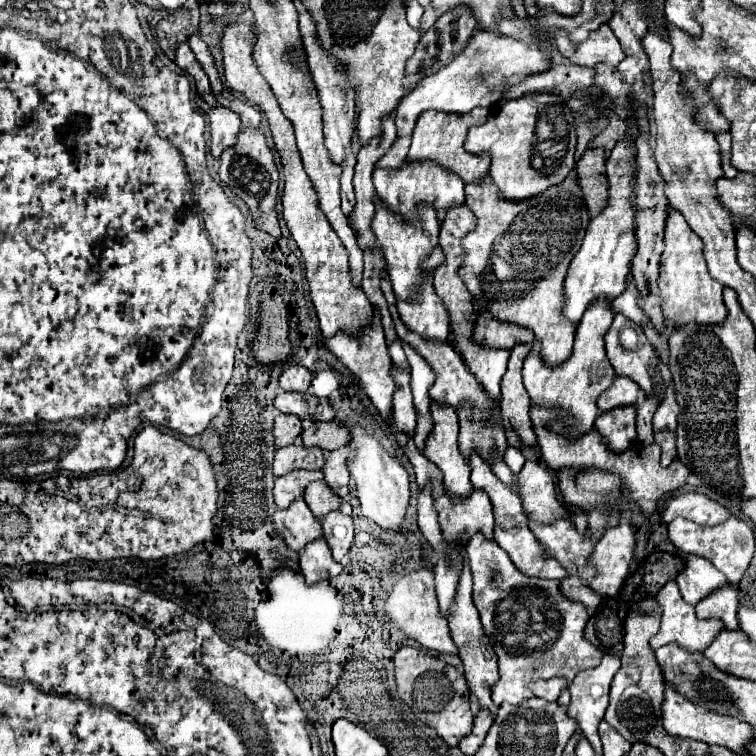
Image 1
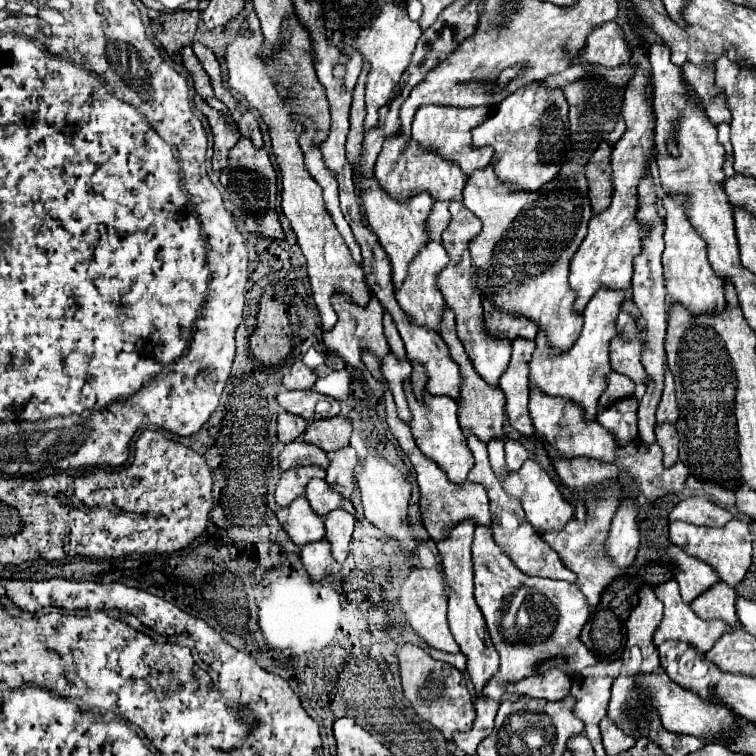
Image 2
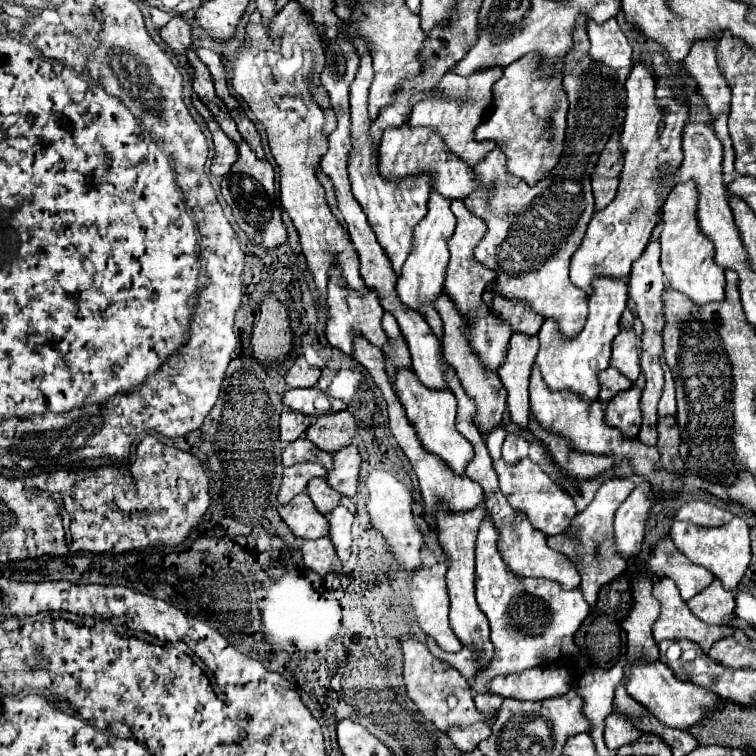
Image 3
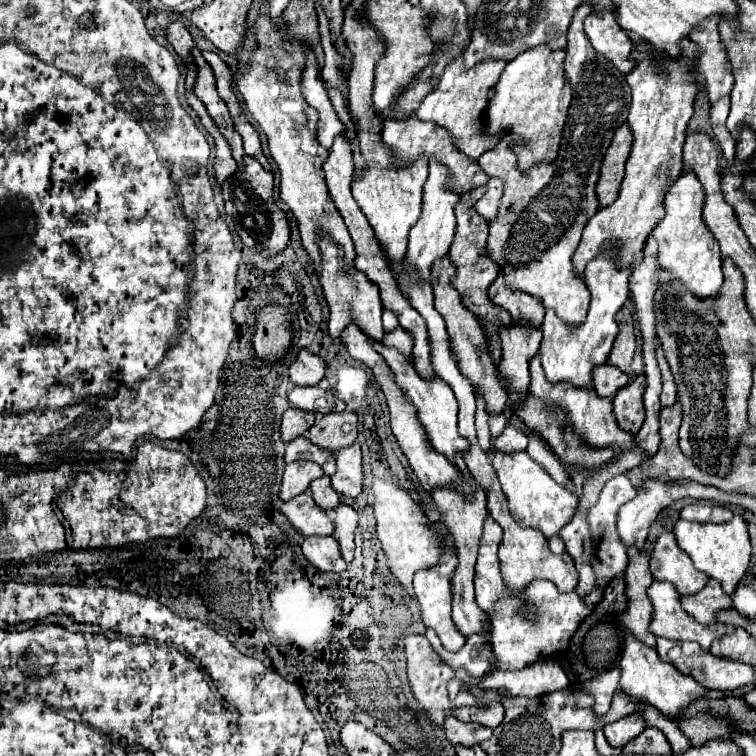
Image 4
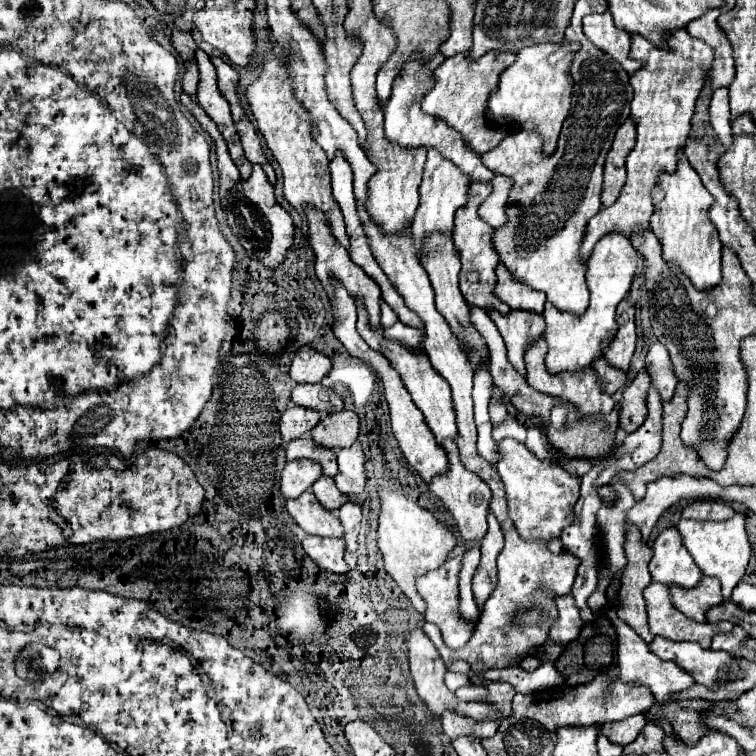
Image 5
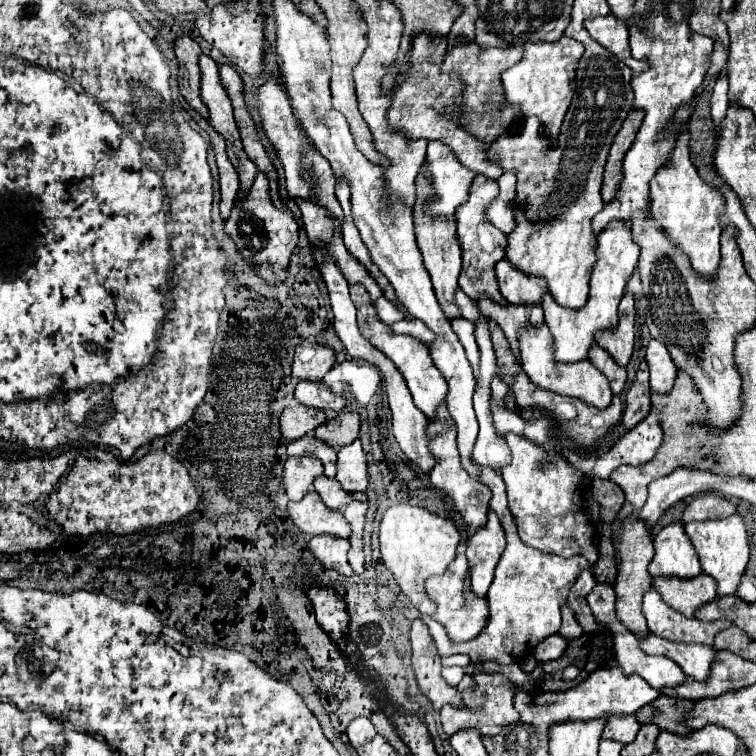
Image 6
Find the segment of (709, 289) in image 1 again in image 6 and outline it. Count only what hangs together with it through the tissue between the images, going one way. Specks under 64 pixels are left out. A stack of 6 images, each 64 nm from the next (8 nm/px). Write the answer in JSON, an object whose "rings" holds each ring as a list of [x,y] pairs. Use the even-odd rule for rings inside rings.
{"rings":[[[688,132],[678,134],[668,164],[664,164],[660,172],[656,172],[656,176],[650,180],[650,206],[652,216],[658,220],[658,224],[664,226],[666,234],[678,244],[678,248],[690,256],[692,268],[700,276],[710,278],[716,274],[720,262],[720,234],[724,230],[724,224],[720,224],[720,216],[724,212],[724,196],[718,188],[712,188],[698,174],[690,158],[688,140]]]}

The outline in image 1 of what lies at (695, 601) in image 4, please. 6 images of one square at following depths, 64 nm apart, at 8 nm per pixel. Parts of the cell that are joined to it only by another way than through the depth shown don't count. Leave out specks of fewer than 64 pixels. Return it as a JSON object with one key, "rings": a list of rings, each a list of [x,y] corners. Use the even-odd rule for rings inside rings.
{"rings":[[[730,584],[714,590],[696,604],[698,618],[720,618],[728,630],[738,630],[738,596]]]}

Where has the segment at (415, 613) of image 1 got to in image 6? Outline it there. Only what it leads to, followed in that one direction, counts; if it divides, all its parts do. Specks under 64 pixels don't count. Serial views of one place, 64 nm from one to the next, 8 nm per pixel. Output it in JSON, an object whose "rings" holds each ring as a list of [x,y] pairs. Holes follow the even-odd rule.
{"rings":[[[458,554],[444,574],[432,576],[430,580],[426,580],[428,596],[432,596],[432,600],[438,606],[434,620],[444,624],[452,642],[468,642],[476,638],[484,630],[488,620],[488,600],[484,596],[482,598],[476,596],[470,588],[466,588],[466,576],[468,576],[468,560],[464,554]]]}

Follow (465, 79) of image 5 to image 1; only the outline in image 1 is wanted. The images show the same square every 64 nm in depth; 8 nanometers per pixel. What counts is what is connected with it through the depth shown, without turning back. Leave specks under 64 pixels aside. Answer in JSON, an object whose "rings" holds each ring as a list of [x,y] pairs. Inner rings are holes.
{"rings":[[[476,108],[472,112],[466,112],[466,114],[452,114],[452,112],[438,112],[438,110],[422,112],[420,118],[416,120],[416,126],[414,126],[414,136],[412,136],[408,160],[410,162],[434,160],[440,166],[444,166],[446,170],[462,176],[462,180],[466,184],[480,182],[484,178],[484,174],[489,172],[491,162],[489,153],[483,152],[481,155],[476,155],[466,152],[464,140],[466,140],[466,134],[472,126],[480,126],[486,120],[488,120],[488,108]]]}

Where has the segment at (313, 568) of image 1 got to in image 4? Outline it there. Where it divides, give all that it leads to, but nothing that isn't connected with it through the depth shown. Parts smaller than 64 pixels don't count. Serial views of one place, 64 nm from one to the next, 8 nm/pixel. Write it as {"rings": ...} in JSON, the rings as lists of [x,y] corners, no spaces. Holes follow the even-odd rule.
{"rings":[[[308,536],[302,542],[302,552],[322,572],[346,570],[346,562],[342,560],[340,546],[334,536]]]}

